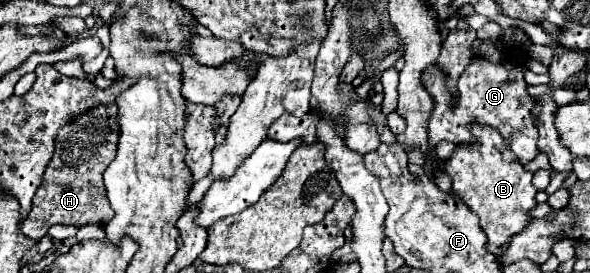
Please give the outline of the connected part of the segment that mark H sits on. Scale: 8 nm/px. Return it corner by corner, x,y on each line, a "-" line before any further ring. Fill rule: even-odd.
101,105
93,111
87,111
79,115
73,123
61,127
57,139
55,139
55,155
47,165
47,171
43,175
43,183
37,189
33,197
33,207
27,219
23,221
21,229
31,239
41,239
47,235
47,229
61,223
61,225
99,225
105,227
109,219
113,217
113,209
107,201
105,187
103,187
103,171
113,161
115,149
117,149
117,129
113,125
113,117
117,113
117,105
-
107,127
109,131
101,135
101,143
93,143
95,147
83,147
79,149
79,133
97,131
-
85,157
85,159
83,159

